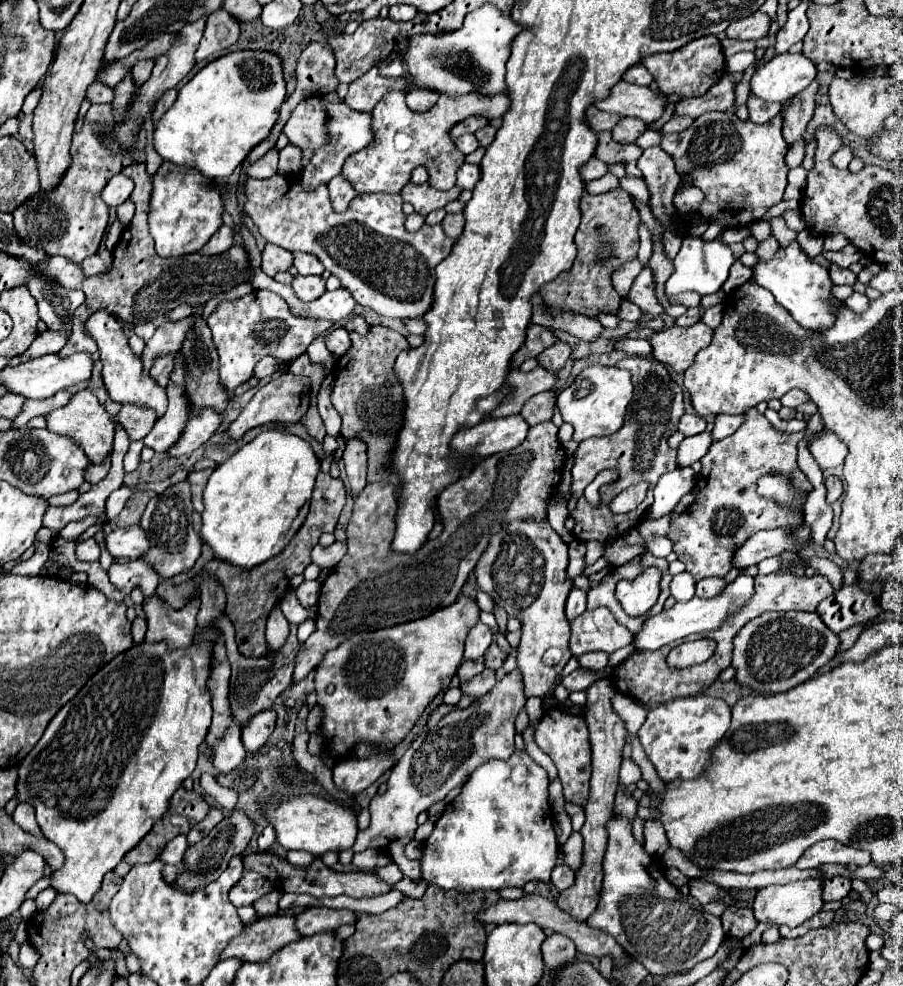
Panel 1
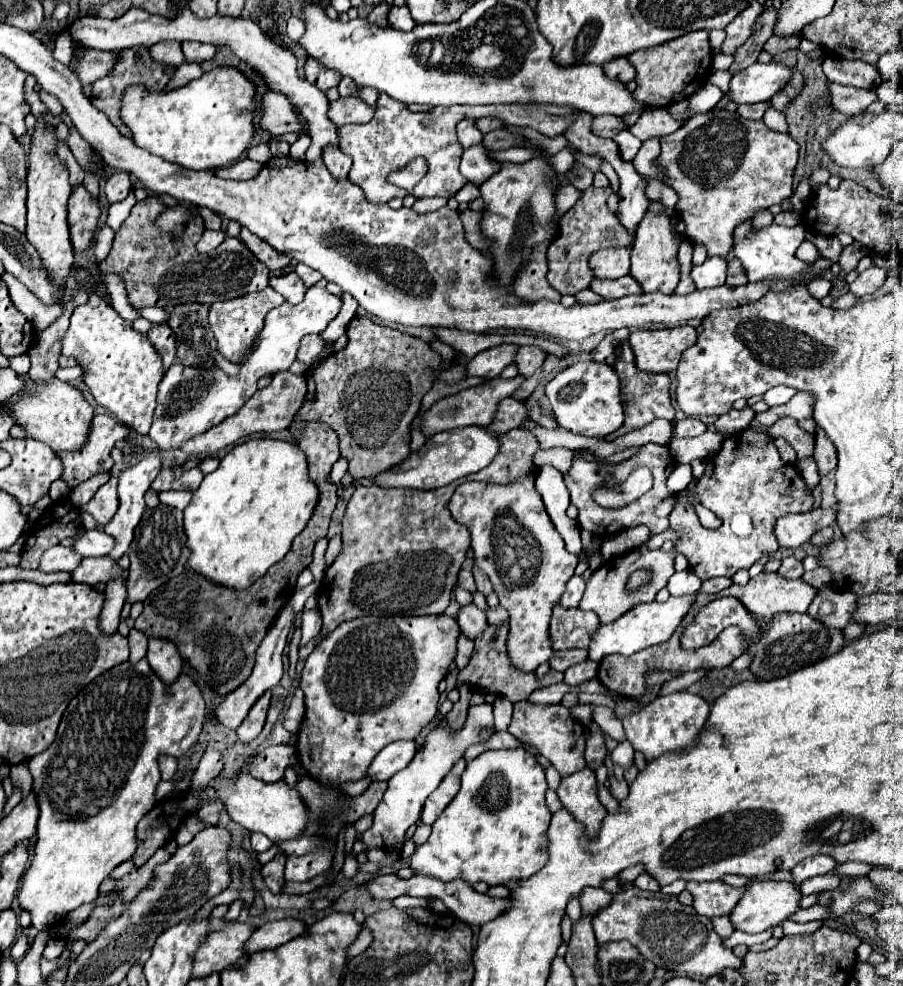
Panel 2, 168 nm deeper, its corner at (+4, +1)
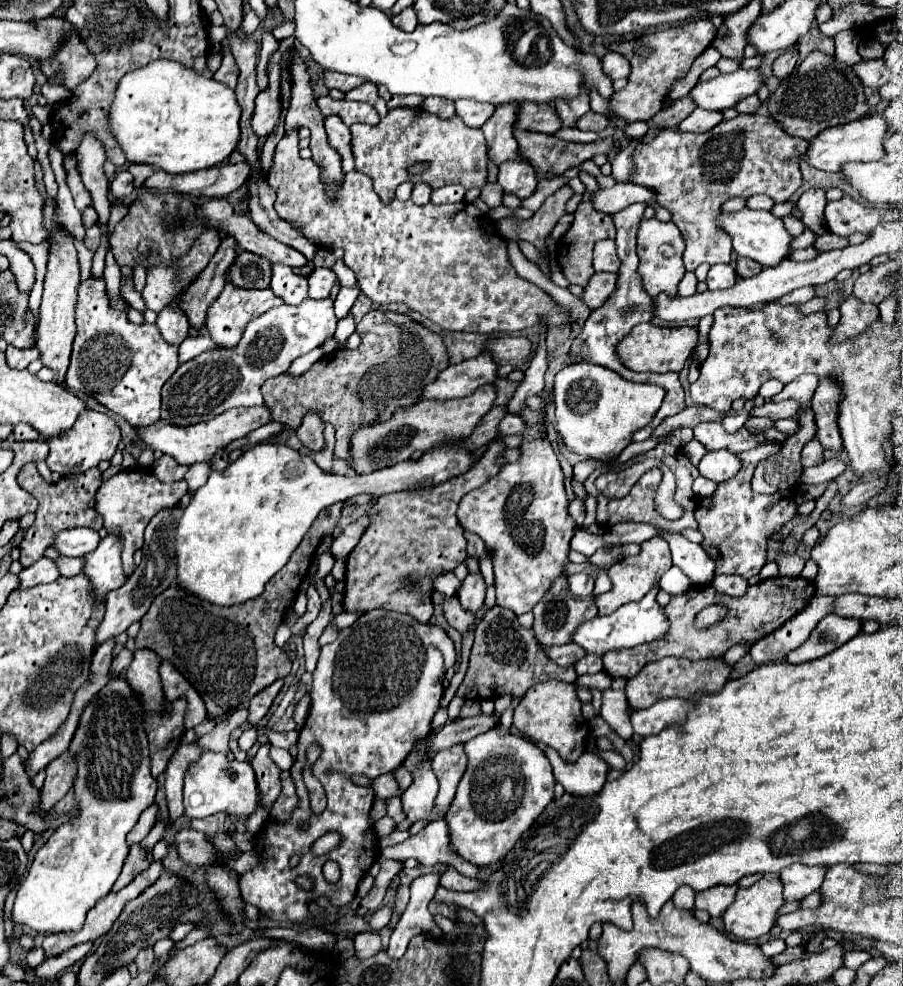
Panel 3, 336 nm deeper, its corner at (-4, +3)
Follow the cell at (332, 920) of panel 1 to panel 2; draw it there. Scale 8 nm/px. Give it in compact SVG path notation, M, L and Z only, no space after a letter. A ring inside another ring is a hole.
M279 920L279 922L267 922L265 926L257 928L249 940L243 944L245 946L245 954L251 956L255 952L261 950L273 950L279 948L283 944L287 944L289 940L297 938L301 932L305 930L305 924L299 920Z

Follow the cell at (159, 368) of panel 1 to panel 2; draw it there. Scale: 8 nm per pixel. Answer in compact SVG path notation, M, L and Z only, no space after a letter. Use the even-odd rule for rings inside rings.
M167 322L155 324L149 332L147 332L149 340L153 342L153 346L157 348L159 356L163 358L163 366L165 370L173 364L175 360L175 340L173 340L173 330L167 326Z

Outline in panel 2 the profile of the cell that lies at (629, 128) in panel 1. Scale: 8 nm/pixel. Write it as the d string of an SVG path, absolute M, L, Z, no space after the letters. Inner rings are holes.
M595 116L591 128L593 128L595 136L613 138L619 130L625 130L625 124L619 116Z

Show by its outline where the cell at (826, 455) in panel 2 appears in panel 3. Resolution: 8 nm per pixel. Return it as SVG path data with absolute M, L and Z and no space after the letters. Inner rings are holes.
M825 378L819 380L813 396L813 412L821 446L839 454L843 446L841 434L837 430L837 386L833 386L833 382L825 382Z

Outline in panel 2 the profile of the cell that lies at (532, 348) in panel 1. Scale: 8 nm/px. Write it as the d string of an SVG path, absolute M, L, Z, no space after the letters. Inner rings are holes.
M503 344L489 348L485 352L479 352L475 358L467 360L469 364L469 376L485 376L485 378L497 378L501 370L513 362L517 352L515 344Z

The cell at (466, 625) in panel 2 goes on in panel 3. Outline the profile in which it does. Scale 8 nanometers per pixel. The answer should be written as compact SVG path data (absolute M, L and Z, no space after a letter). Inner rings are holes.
M469 574L463 582L461 582L461 590L457 594L461 606L471 612L471 614L477 614L483 604L485 604L485 582L483 582L483 576L481 574Z

